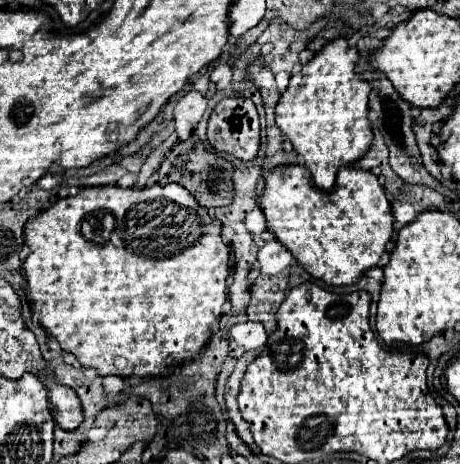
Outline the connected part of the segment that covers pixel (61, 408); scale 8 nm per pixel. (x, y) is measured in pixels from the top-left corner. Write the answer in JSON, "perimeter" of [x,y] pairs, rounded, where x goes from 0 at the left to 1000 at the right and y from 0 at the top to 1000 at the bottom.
{"perimeter":[[[104,808],[100,834],[109,838],[104,856],[109,856],[109,869],[117,873],[117,903],[126,907],[126,916],[139,929],[161,929],[165,920],[174,920],[174,912],[183,907],[183,894],[178,894],[178,869],[161,847],[161,838],[122,825],[117,808]]]}

